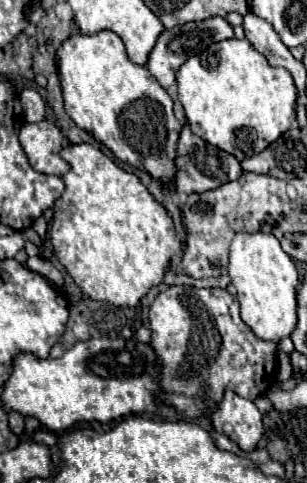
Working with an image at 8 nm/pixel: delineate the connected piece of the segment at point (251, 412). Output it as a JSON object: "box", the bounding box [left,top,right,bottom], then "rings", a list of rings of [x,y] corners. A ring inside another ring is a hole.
{"box":[212,390,264,452],"rings":[[[226,390],[222,404],[212,414],[212,424],[216,432],[226,435],[246,452],[254,450],[264,434],[260,410],[232,390]]]}

